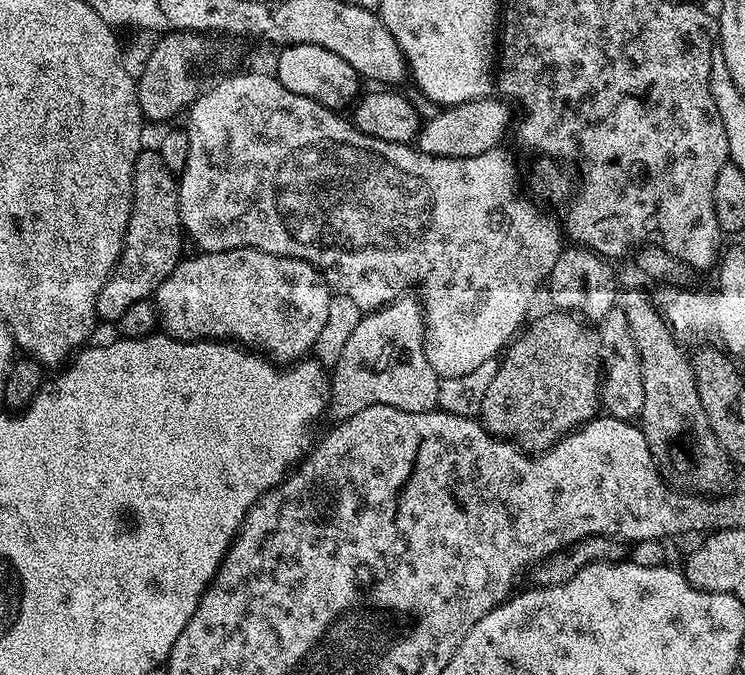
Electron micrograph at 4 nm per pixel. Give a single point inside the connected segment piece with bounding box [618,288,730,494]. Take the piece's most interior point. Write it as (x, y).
(675, 427)

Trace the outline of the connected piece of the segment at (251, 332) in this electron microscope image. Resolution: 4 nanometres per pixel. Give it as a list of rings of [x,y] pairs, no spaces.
[[[257,248],[195,255],[181,259],[154,293],[159,327],[173,340],[235,342],[267,354],[280,366],[313,351],[333,298],[315,266]]]

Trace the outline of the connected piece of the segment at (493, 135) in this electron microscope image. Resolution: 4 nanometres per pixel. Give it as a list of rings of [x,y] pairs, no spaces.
[[[500,98],[471,100],[466,104],[453,104],[445,107],[437,116],[423,121],[414,141],[415,147],[427,156],[442,158],[474,158],[483,152],[493,151],[504,136],[504,131],[513,123],[509,105]]]

